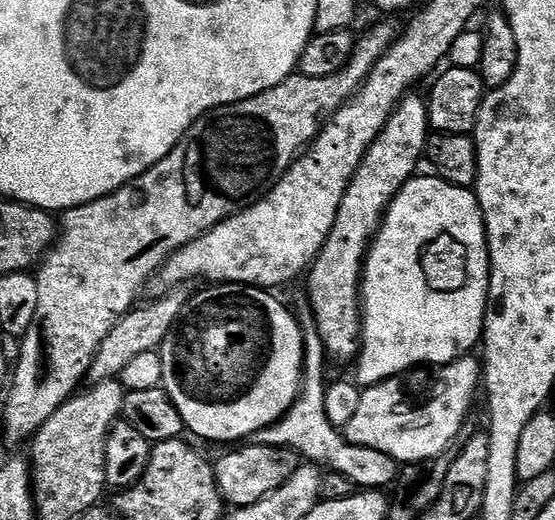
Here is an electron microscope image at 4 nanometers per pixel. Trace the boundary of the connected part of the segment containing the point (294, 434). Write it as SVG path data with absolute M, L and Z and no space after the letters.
M316 330L305 332L305 366L301 381L301 394L297 401L289 407L288 412L272 424L257 433L256 443L289 448L314 466L330 472L338 472L350 479L361 490L385 490L398 479L399 465L395 458L383 454L383 450L371 450L363 446L355 446L345 439L338 429L327 422L327 414L323 410L323 398L327 387L325 380L325 347Z

